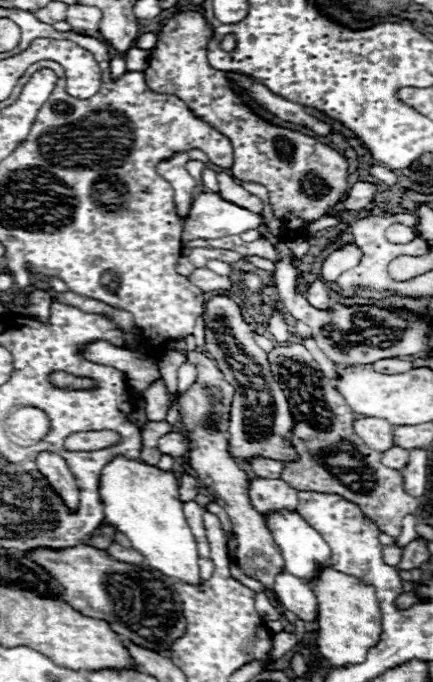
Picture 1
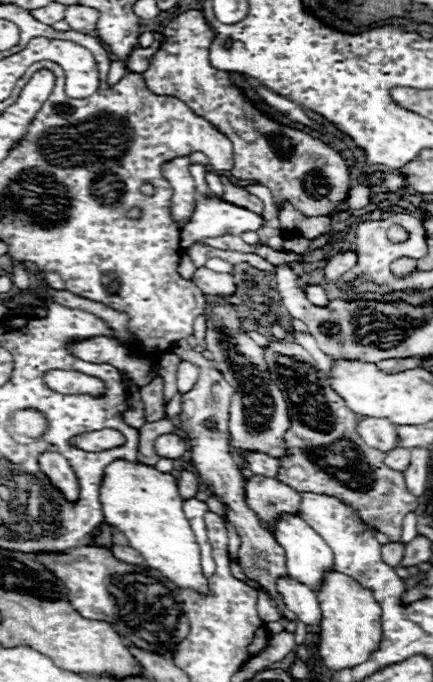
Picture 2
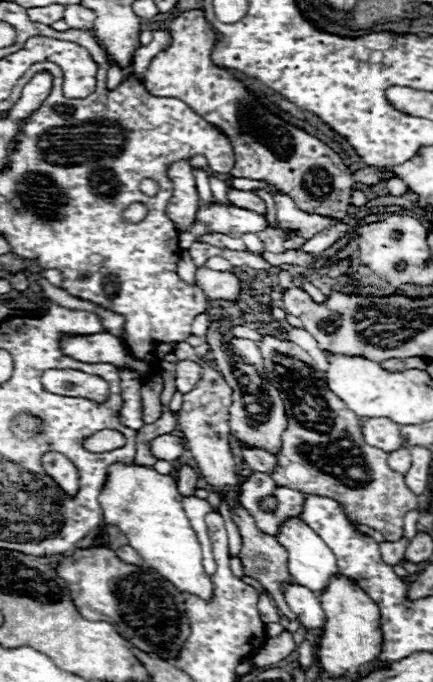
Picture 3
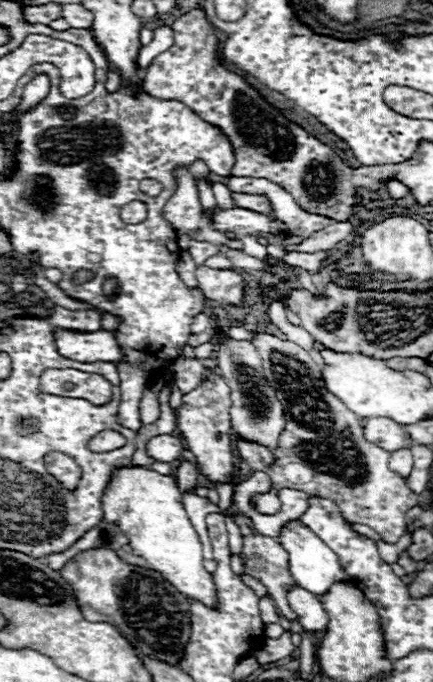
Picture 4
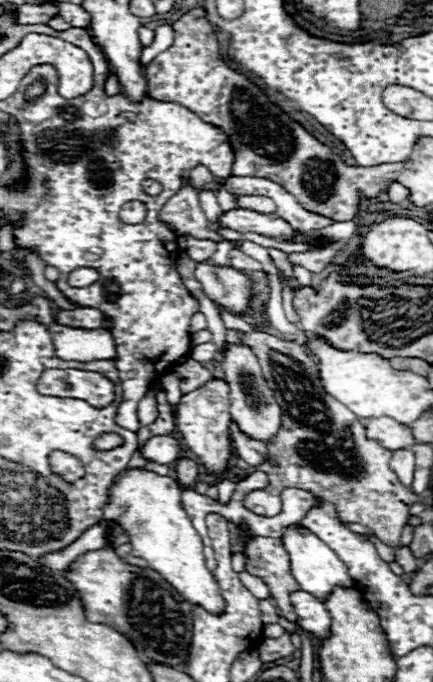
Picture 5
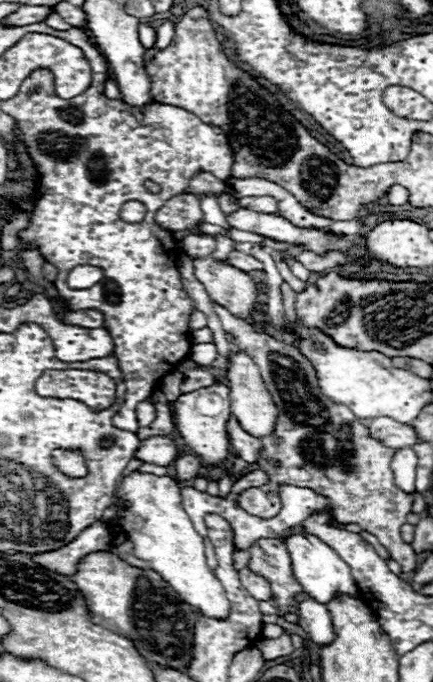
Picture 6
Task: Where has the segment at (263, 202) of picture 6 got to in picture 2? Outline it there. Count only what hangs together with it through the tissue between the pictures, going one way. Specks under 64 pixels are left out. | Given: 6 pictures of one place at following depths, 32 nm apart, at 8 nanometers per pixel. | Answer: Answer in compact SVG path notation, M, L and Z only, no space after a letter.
M220 176L220 182L222 182L222 186L224 186L224 200L228 200L228 202L232 202L232 204L236 204L236 206L242 206L242 208L248 208L248 210L252 210L252 212L256 212L256 214L262 214L262 200L260 198L256 198L254 194L250 194L250 192L246 192L244 188L240 188L240 186L236 186L232 180L228 180L226 176Z

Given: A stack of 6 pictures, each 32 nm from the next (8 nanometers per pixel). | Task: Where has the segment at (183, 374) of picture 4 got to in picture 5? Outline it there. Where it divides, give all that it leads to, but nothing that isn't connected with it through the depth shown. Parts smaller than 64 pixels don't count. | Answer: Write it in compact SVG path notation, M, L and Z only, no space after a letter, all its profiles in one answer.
M180 358L174 364L174 372L178 372L178 376L180 376L182 394L188 394L188 392L204 386L212 378L212 374L200 362L196 362L192 358Z

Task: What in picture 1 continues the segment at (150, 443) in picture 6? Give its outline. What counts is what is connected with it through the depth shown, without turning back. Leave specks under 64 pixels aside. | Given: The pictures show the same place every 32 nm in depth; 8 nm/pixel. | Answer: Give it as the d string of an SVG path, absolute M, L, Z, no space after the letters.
M168 432L164 434L160 440L158 440L158 448L162 454L170 454L174 458L182 456L188 452L190 448L190 440L184 436L184 434L178 434L178 432Z

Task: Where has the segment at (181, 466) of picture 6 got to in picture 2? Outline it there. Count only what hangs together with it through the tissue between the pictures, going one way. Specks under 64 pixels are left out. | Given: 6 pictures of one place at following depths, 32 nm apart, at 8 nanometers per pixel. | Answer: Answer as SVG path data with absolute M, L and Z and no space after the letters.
M182 470L180 476L178 476L178 492L180 492L180 496L182 496L184 500L194 498L196 492L198 492L198 488L200 488L198 476L192 474L192 472L188 472L188 470Z

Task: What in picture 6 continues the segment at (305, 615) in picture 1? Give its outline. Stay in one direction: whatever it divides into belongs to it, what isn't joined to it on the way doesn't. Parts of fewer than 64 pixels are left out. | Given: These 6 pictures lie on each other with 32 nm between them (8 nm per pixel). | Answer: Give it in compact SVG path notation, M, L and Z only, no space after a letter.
M306 592L298 594L296 602L298 602L298 616L300 616L298 626L318 646L330 644L334 638L334 630L332 630L332 618L330 618L330 612L326 610L326 606L316 602Z

